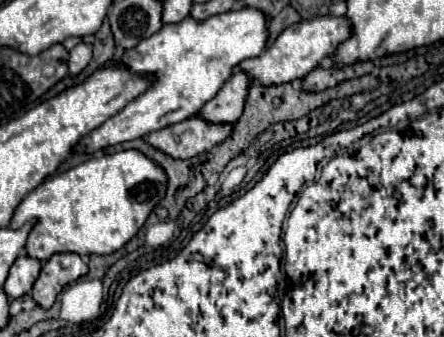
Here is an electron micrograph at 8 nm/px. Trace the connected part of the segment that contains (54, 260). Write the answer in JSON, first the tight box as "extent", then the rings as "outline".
{"extent":[33,253,87,309],"outline":[[[57,253],[43,263],[41,275],[33,285],[33,299],[43,309],[49,309],[61,289],[79,277],[87,275],[87,265],[75,253]]]}

